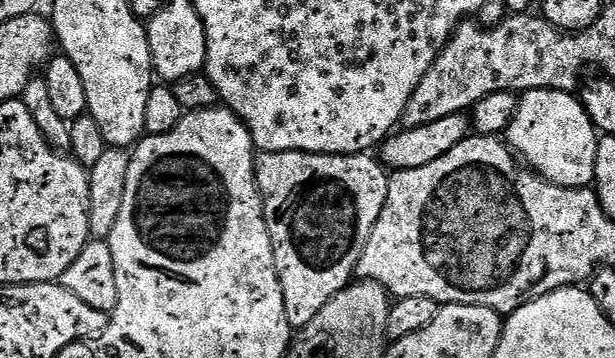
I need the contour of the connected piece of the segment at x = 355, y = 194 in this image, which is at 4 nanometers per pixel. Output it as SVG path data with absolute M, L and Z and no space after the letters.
M259 151L256 154L255 176L257 177L259 192L263 198L265 221L269 225L269 237L273 241L273 257L285 297L285 313L289 325L293 329L309 325L309 321L313 321L313 317L317 317L317 313L321 313L321 309L325 309L327 302L337 293L341 293L341 289L345 289L348 283L352 282L357 261L369 241L369 233L373 233L373 225L377 225L377 217L381 217L381 209L387 200L388 168L384 167L378 158L370 159L371 157L367 153L361 155L318 155L308 151Z

